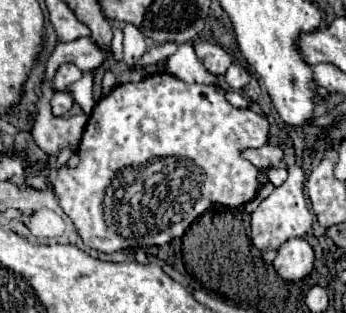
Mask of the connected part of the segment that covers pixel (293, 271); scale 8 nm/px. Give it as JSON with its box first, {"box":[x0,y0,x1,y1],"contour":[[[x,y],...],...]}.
{"box":[274,238,314,282],"contour":[[[304,238],[288,240],[274,260],[276,274],[290,282],[300,282],[314,268],[314,251]]]}

